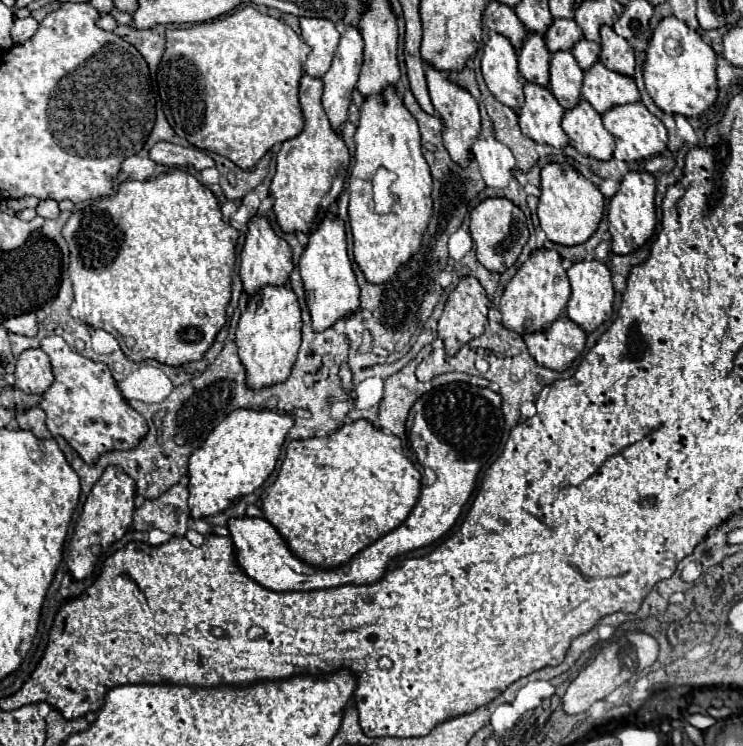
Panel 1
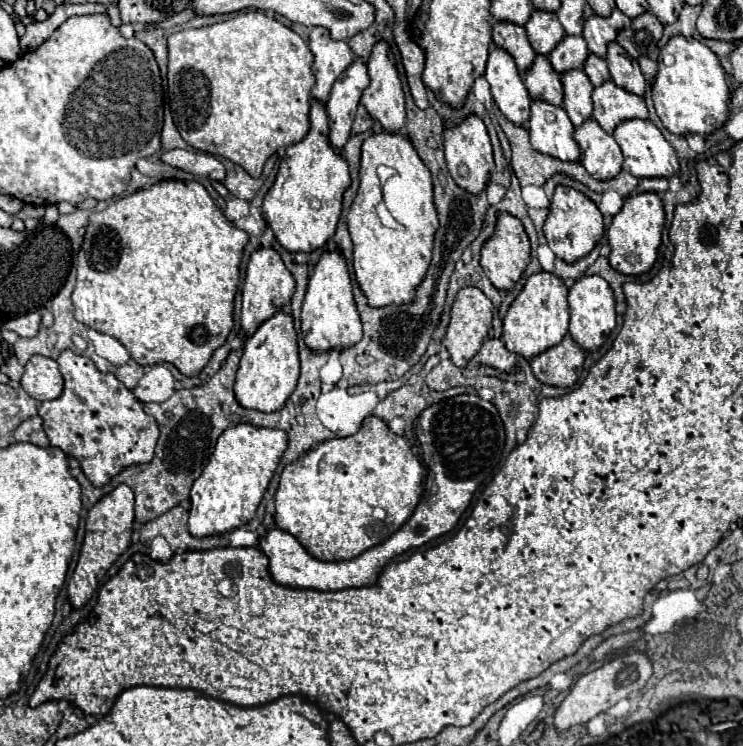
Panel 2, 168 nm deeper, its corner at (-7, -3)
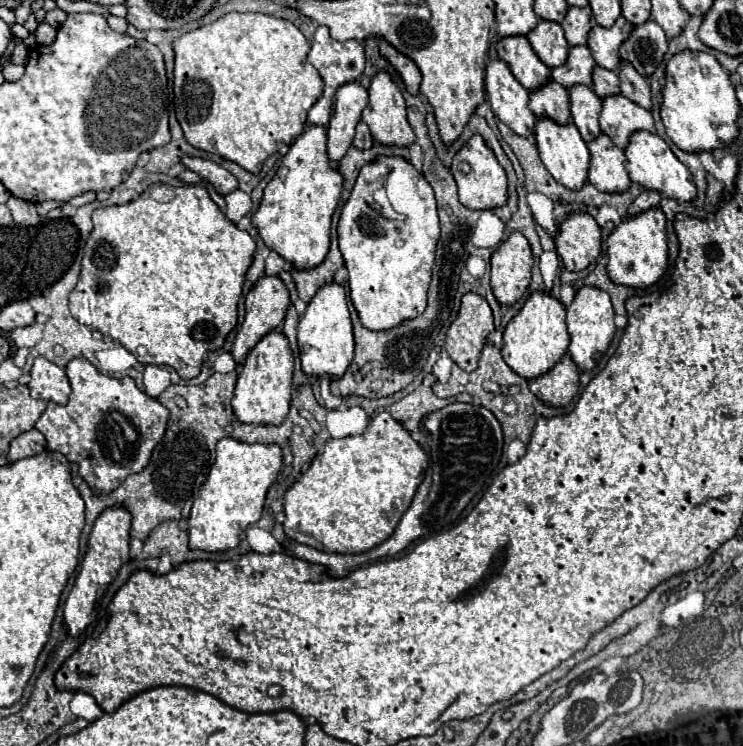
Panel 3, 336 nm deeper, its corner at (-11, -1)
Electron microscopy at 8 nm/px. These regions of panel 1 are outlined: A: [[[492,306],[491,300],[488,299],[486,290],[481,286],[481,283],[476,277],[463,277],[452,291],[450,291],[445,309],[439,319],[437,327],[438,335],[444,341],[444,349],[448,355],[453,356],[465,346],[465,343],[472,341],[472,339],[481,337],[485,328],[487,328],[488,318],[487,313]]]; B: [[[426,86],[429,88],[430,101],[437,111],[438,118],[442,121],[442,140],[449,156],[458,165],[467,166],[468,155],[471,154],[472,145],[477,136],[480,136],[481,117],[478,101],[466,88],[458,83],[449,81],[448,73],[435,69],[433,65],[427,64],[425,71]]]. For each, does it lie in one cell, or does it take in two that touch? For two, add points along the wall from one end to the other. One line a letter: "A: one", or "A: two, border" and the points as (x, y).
A: one
B: one

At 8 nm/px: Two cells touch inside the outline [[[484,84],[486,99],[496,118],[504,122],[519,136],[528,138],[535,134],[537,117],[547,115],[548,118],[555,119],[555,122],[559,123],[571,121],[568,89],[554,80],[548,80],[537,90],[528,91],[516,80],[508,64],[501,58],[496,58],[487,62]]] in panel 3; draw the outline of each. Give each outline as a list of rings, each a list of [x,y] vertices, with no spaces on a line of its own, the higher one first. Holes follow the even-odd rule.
[[[504,60],[487,62],[484,84],[486,99],[496,118],[519,136],[534,135],[537,117],[529,107],[529,91],[516,80]]]
[[[554,80],[529,91],[529,107],[536,117],[547,115],[559,123],[571,121],[568,89]]]

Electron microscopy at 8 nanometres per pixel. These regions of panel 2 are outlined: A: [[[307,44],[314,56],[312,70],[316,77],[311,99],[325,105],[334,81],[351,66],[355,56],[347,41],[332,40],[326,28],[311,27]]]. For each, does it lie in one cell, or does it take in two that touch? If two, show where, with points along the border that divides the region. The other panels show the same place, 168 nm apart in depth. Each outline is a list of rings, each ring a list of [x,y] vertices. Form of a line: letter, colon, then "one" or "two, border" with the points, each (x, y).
A: one

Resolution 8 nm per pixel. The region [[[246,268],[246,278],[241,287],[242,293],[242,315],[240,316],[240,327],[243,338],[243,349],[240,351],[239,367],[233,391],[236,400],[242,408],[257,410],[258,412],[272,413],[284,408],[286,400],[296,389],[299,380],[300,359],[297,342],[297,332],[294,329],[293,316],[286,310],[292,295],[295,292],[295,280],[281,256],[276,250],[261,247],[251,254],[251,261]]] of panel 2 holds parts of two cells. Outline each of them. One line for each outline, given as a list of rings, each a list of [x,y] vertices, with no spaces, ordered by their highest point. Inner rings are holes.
[[[261,247],[251,254],[251,261],[246,268],[246,278],[241,287],[242,293],[242,315],[240,316],[240,327],[242,336],[250,337],[259,328],[260,324],[272,318],[276,312],[286,310],[292,295],[295,292],[295,280],[281,256],[276,250]]]
[[[283,310],[260,324],[252,336],[243,338],[244,345],[240,351],[239,367],[233,386],[236,400],[242,408],[264,413],[284,408],[299,380],[301,364],[296,335],[293,316],[288,310]]]

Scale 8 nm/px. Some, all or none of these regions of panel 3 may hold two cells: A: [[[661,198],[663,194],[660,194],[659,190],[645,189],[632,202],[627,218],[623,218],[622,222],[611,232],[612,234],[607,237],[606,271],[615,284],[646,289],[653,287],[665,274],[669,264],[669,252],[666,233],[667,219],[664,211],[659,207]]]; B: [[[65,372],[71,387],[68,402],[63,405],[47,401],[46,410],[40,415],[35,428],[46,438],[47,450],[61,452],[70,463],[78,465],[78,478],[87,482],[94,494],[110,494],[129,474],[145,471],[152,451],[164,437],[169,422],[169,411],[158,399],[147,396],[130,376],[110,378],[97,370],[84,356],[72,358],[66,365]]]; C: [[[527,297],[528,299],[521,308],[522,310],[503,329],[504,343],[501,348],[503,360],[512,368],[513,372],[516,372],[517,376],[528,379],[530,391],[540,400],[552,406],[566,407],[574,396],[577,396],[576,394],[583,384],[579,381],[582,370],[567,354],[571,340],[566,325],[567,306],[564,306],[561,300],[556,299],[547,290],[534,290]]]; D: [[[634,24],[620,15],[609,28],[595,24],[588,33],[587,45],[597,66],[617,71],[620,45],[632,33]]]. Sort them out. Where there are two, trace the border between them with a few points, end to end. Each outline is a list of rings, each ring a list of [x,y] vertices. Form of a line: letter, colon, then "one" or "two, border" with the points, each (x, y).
A: two, border (658, 207), (653, 205), (643, 211), (629, 215)
B: one
C: two, border (566, 353), (549, 369), (528, 380)
D: one

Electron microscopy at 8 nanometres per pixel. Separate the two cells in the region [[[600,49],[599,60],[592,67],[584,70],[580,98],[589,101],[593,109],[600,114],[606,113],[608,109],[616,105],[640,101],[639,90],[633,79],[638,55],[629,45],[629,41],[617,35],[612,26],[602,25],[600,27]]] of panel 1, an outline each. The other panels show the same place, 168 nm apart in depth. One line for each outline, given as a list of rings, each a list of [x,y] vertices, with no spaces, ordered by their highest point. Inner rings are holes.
[[[610,25],[600,27],[600,56],[604,65],[621,75],[633,76],[638,55],[629,41],[617,35]]]
[[[597,60],[584,70],[580,98],[589,101],[595,111],[603,114],[616,105],[640,101],[640,94],[633,76],[621,75]]]

